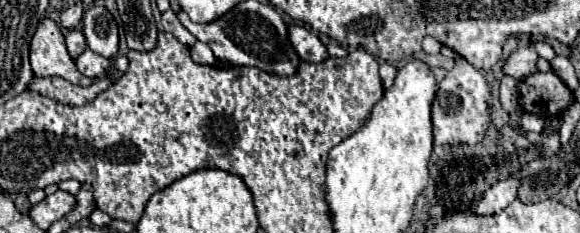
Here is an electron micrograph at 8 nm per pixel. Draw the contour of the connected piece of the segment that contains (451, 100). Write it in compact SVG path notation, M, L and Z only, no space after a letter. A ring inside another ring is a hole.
M463 57L455 59L455 67L439 83L433 101L433 135L435 143L477 143L481 141L489 121L489 87L485 77Z

